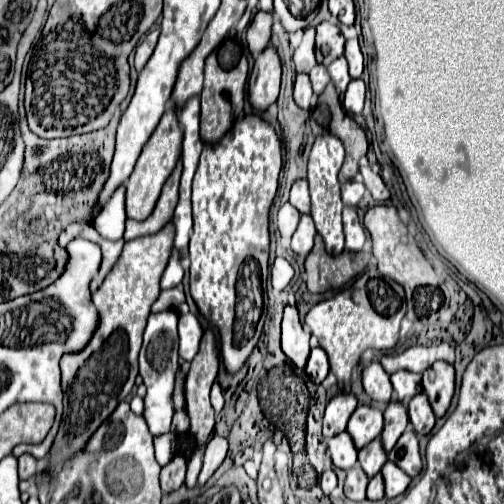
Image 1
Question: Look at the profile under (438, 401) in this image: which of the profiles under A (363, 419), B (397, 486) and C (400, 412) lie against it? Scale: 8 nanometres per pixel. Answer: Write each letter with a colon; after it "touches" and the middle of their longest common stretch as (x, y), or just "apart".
A: apart
B: apart
C: apart

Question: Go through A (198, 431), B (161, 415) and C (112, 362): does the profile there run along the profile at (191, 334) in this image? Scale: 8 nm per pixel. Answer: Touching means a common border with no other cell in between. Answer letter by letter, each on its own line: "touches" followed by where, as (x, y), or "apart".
A: touches (199, 346)
B: touches (178, 336)
C: apart

